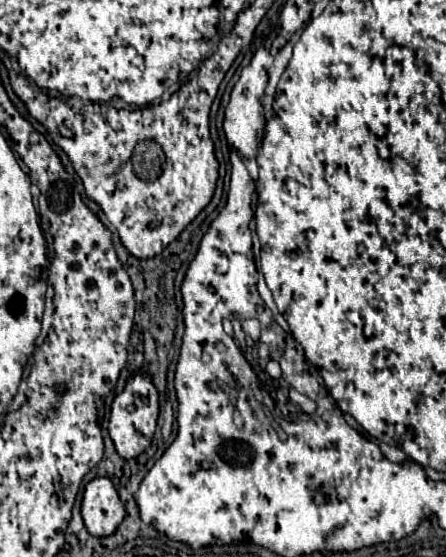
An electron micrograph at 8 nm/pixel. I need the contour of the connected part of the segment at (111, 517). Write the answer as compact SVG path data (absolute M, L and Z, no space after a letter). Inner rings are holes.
M109 477L93 479L83 493L81 515L91 535L111 535L125 517L125 507Z

